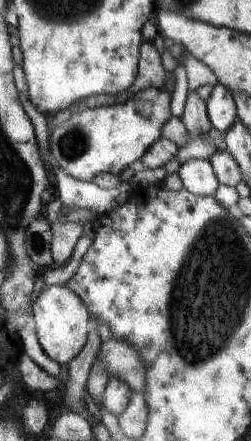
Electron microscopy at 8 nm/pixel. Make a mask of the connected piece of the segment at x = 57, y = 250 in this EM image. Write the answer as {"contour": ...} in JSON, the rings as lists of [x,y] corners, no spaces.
{"contour":[[[69,221],[51,224],[51,256],[53,262],[65,266],[70,259],[76,242],[83,234],[83,224]]]}

